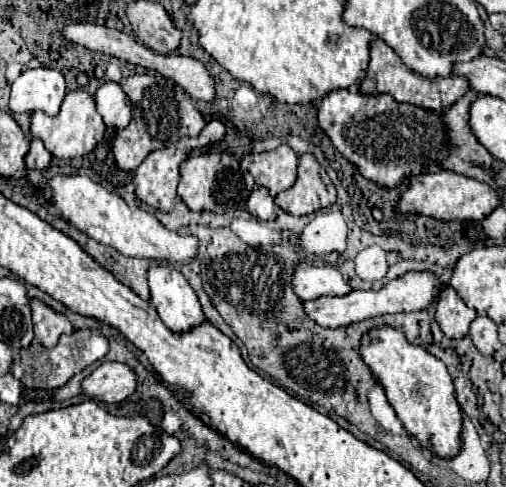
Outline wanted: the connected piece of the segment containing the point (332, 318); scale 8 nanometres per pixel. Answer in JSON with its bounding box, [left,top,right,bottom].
[302,272,440,328]

